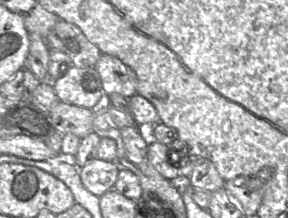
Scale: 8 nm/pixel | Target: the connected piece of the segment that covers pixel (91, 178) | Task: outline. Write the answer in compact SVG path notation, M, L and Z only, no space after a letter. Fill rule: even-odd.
M96 158L79 168L79 174L84 187L92 194L101 197L107 191L114 189L120 168L116 162Z

